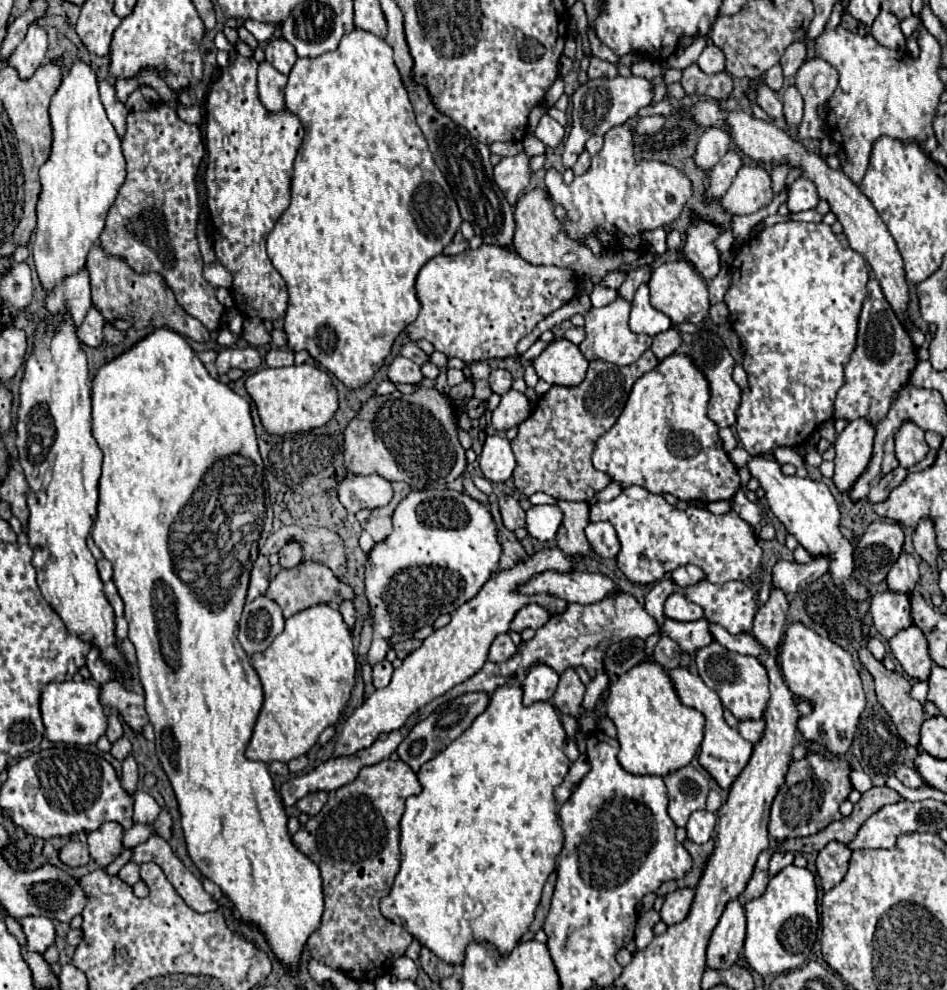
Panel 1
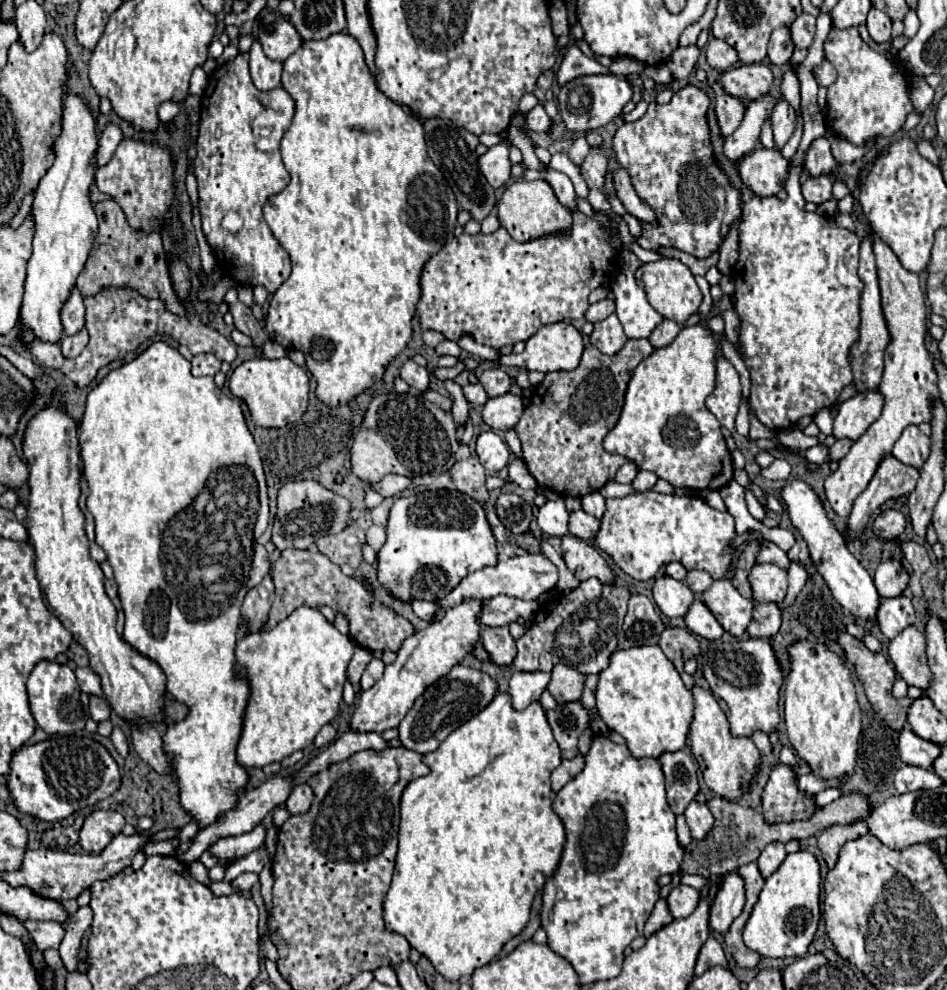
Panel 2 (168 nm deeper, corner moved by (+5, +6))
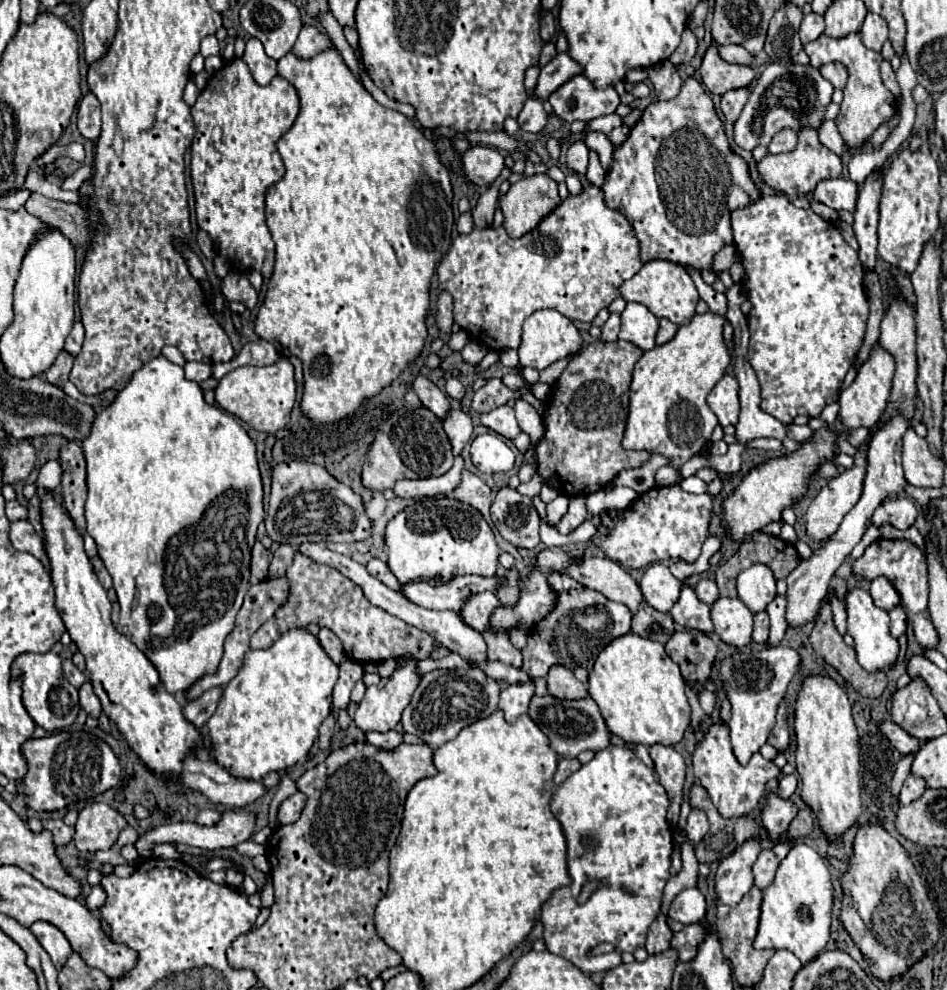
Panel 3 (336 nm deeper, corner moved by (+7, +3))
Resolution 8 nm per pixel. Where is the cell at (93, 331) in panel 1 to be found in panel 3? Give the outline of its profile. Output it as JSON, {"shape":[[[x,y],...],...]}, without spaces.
{"shape":[[[62,351],[58,355],[58,359],[54,361],[54,365],[44,373],[44,379],[56,387],[64,387],[64,383],[68,381],[68,375],[70,375],[70,369],[72,369],[72,363],[74,363],[74,357],[66,351]]]}

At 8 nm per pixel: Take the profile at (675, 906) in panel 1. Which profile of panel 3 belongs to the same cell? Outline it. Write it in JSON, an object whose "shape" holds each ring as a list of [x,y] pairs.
{"shape":[[[696,887],[680,891],[674,897],[674,901],[670,905],[670,911],[668,911],[668,915],[674,921],[682,923],[682,925],[700,923],[702,917],[704,917],[704,913],[706,913],[706,899],[704,899],[702,891],[696,889]]]}

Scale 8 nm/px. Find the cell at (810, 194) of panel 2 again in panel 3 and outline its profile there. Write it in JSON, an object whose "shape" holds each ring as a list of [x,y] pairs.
{"shape":[[[836,177],[836,179],[824,179],[818,183],[814,191],[814,199],[840,211],[846,209],[854,213],[856,209],[856,197],[858,197],[858,185],[850,179]]]}

